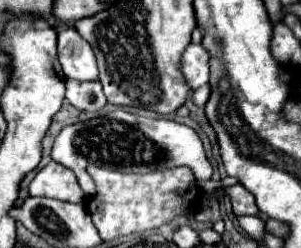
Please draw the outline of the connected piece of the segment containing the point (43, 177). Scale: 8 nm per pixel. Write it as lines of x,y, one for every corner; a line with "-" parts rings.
50,162
42,170
38,170
28,190
30,196
56,198
64,202
82,202
86,196
78,186
74,172
58,162

